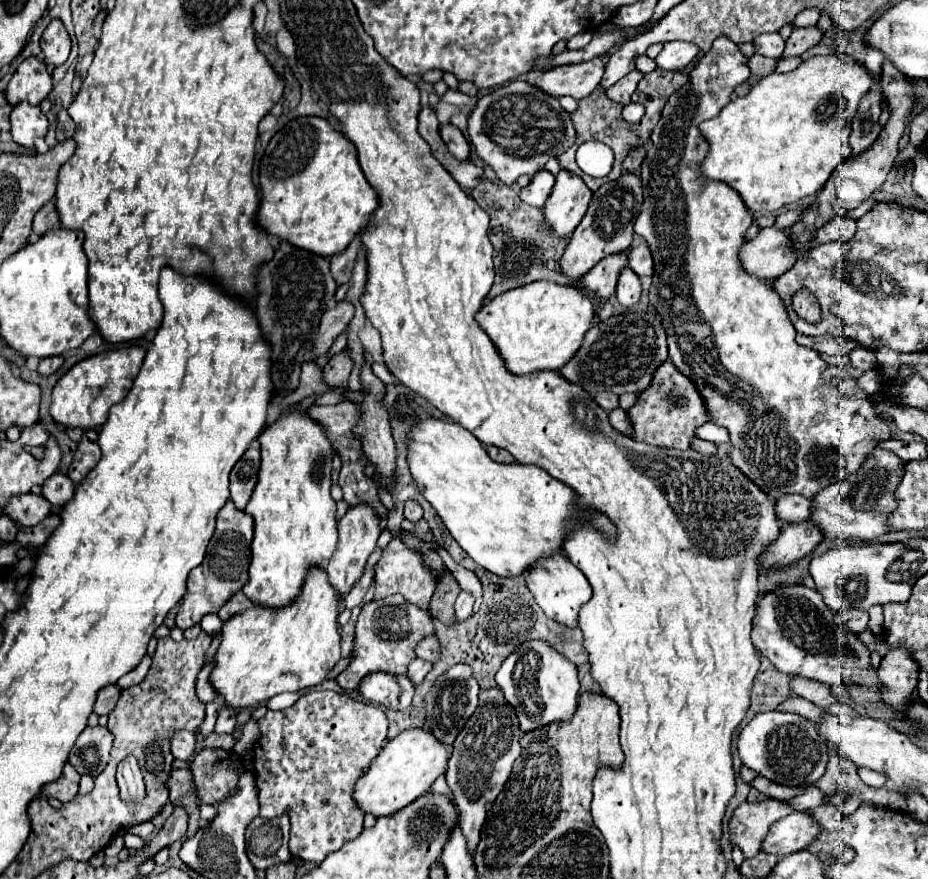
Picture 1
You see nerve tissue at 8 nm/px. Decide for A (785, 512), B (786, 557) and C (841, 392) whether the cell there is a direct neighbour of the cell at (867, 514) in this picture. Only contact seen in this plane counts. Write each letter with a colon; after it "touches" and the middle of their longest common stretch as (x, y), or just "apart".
A: touches (813, 508)
B: touches (819, 526)
C: touches (846, 477)

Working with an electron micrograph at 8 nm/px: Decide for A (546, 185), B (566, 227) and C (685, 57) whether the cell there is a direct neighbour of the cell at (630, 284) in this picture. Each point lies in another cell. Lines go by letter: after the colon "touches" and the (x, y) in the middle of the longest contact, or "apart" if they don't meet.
A: apart
B: apart
C: apart

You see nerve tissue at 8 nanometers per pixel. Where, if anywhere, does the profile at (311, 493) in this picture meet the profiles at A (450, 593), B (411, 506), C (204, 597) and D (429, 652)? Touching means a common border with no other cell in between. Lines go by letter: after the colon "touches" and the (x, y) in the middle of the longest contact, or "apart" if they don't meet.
A: apart
B: apart
C: touches (250, 547)
D: apart

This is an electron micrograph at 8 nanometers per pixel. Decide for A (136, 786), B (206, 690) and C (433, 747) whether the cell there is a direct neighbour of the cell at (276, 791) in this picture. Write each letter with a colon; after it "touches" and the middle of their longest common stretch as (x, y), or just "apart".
A: apart
B: apart
C: touches (360, 778)

